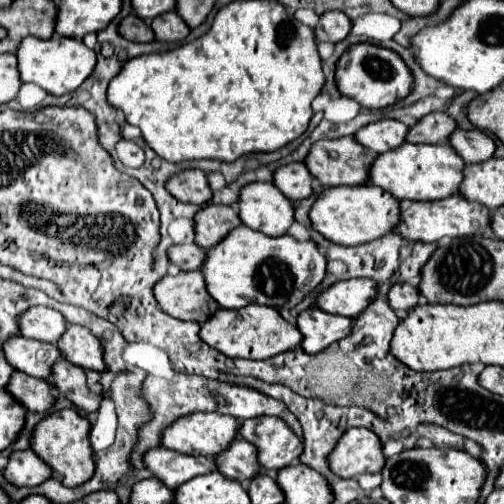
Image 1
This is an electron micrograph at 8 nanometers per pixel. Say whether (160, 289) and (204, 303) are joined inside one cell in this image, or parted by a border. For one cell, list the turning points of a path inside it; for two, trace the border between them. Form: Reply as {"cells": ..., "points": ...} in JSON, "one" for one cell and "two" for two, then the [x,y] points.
{"cells":"one","points":[[182,293]]}

